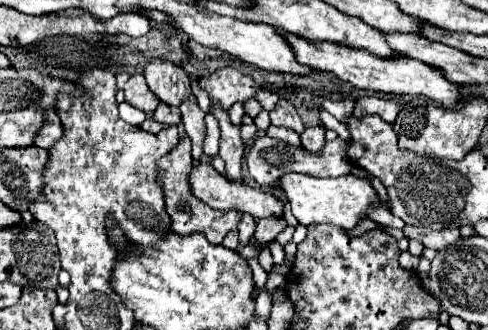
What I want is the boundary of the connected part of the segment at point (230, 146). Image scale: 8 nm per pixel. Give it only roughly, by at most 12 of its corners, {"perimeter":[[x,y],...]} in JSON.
{"perimeter":[[221,106],[209,114],[219,120],[219,156],[227,178],[241,180],[245,144]]}

